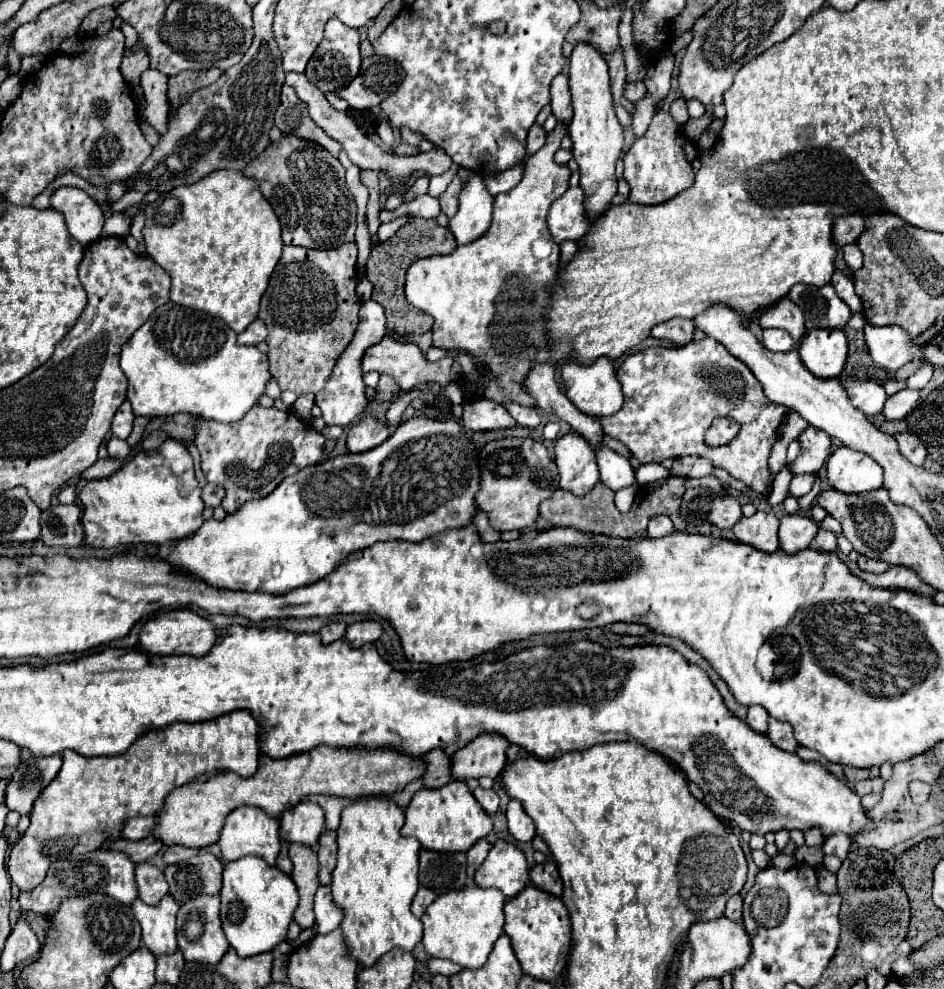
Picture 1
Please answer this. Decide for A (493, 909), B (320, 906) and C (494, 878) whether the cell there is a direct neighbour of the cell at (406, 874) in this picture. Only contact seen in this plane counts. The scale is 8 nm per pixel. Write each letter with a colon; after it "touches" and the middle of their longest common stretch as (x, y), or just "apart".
A: touches (422, 929)
B: touches (336, 905)
C: apart

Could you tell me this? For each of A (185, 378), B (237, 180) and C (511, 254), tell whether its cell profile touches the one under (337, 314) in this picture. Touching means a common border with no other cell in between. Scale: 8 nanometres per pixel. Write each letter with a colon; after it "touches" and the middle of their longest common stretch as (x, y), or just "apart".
A: touches (268, 366)
B: touches (268, 281)
C: apart

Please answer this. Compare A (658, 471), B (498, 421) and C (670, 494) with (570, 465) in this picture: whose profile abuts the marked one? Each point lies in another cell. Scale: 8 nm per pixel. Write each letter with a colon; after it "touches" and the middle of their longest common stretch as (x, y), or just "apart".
A: apart
B: apart
C: touches (578, 495)

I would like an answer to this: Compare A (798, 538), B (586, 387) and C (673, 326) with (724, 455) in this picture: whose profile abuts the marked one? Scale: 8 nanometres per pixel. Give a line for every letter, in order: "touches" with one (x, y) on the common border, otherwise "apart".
A: apart
B: touches (623, 398)
C: touches (683, 344)

